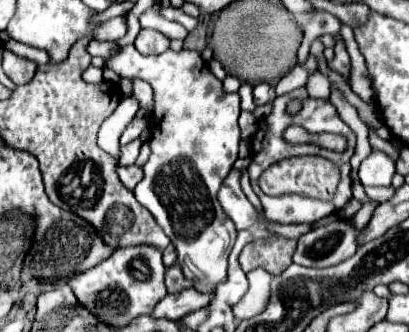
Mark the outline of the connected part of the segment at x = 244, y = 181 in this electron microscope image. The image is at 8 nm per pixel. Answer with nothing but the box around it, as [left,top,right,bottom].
[240,169,262,213]

